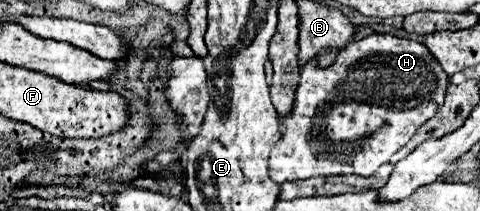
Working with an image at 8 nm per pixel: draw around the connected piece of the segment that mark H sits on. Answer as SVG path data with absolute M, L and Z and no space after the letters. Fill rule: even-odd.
M371 34L351 42L337 54L335 64L329 68L315 68L315 64L309 62L299 78L295 104L281 120L281 138L269 156L271 180L283 184L311 176L371 176L437 112L443 104L447 84L449 78L443 68L421 42L391 34Z

